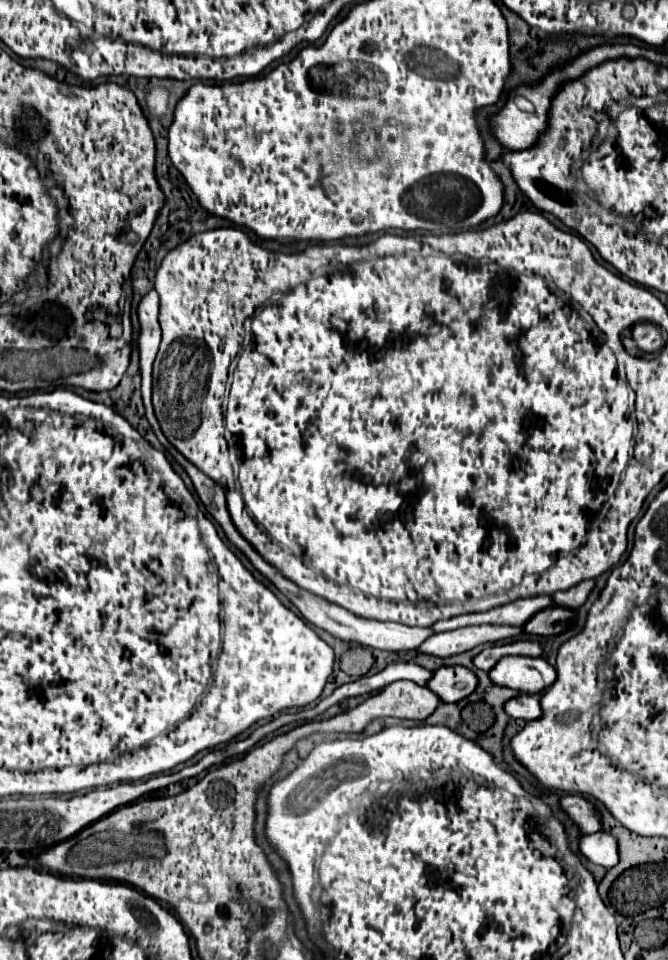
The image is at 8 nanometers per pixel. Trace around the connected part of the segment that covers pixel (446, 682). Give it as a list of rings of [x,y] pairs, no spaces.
[[[461,665],[441,667],[429,681],[429,689],[443,699],[443,703],[457,703],[469,697],[477,687],[477,675]]]

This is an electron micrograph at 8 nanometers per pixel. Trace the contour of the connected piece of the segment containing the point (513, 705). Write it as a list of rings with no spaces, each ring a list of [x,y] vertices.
[[[521,695],[517,699],[511,699],[505,703],[505,711],[513,719],[523,719],[523,721],[541,719],[539,695]]]

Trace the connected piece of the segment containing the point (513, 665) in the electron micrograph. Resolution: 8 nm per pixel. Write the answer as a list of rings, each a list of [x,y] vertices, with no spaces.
[[[505,657],[489,671],[489,677],[501,687],[521,693],[539,693],[555,681],[557,673],[543,657]]]

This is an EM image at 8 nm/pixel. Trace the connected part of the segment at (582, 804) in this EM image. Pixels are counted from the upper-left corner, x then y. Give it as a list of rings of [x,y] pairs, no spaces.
[[[565,795],[561,799],[561,807],[581,827],[583,833],[601,831],[601,815],[591,801],[583,799],[581,795]]]

